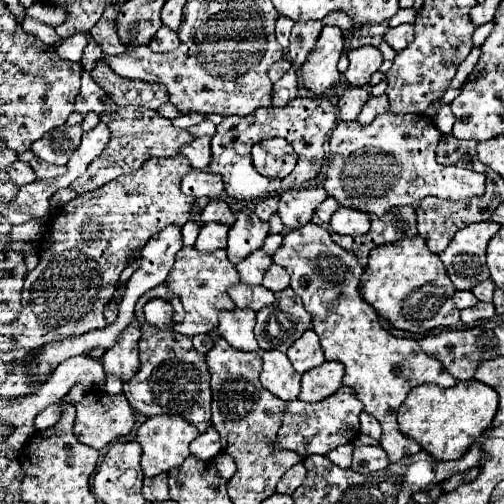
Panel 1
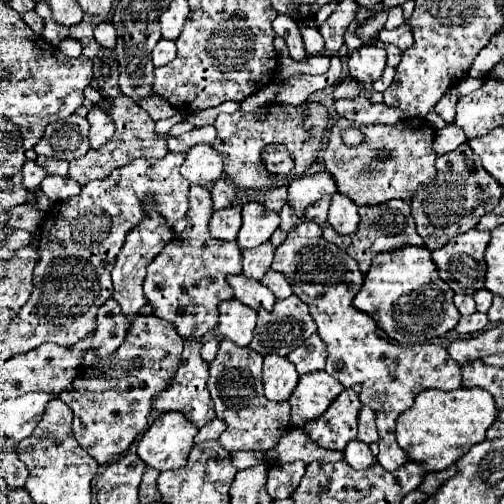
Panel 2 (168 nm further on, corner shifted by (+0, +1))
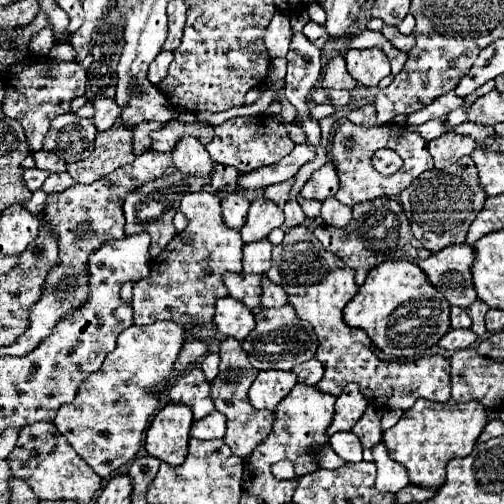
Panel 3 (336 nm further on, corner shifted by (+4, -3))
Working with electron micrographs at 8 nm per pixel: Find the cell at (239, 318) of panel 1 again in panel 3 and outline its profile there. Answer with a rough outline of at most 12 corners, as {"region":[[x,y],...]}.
{"region":[[232,296],[216,302],[214,324],[242,342],[254,330],[254,314]]}

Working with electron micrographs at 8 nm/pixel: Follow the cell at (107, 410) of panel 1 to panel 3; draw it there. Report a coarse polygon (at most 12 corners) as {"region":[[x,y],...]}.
{"region":[[134,324],[54,420],[98,476],[138,454],[184,328]]}

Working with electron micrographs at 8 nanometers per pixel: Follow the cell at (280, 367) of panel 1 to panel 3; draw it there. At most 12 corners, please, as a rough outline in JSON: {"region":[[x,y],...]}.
{"region":[[258,372],[248,390],[256,410],[274,410],[298,380]]}

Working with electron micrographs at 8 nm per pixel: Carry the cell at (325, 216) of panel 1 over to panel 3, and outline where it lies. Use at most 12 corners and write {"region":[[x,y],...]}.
{"region":[[298,194],[298,202],[308,218],[320,216],[322,202]]}

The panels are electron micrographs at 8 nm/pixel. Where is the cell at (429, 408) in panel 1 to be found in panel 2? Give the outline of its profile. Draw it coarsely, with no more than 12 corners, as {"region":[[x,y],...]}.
{"region":[[482,388],[422,390],[396,424],[410,460],[456,464],[498,418]]}

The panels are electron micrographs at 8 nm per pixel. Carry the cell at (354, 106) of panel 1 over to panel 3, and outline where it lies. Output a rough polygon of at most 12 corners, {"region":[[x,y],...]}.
{"region":[[342,54],[328,60],[322,88],[352,90],[356,80],[348,74]]}

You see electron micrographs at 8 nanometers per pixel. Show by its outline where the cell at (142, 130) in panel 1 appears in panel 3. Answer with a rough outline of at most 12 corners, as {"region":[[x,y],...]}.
{"region":[[116,124],[96,136],[90,158],[68,164],[80,184],[132,162],[132,130]]}

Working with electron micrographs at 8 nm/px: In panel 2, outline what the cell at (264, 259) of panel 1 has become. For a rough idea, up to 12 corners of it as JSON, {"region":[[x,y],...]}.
{"region":[[264,242],[242,252],[244,276],[262,280],[270,270],[274,246]]}

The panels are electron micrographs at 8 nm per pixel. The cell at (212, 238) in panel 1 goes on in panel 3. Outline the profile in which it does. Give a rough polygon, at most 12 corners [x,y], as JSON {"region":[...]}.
{"region":[[236,192],[224,194],[226,226],[242,228],[250,202]]}

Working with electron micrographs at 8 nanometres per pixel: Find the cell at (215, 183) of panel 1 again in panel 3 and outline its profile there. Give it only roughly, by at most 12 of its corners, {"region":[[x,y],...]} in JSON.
{"region":[[182,134],[172,154],[186,174],[208,176],[214,162],[204,144]]}

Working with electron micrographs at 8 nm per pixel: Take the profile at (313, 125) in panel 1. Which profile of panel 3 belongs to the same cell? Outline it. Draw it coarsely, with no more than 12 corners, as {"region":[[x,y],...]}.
{"region":[[272,116],[230,118],[206,146],[216,164],[252,172],[294,150]]}

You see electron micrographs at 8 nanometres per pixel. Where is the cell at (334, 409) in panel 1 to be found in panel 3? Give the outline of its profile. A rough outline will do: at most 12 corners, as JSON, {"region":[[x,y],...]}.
{"region":[[348,384],[336,402],[328,436],[362,418],[368,400]]}

